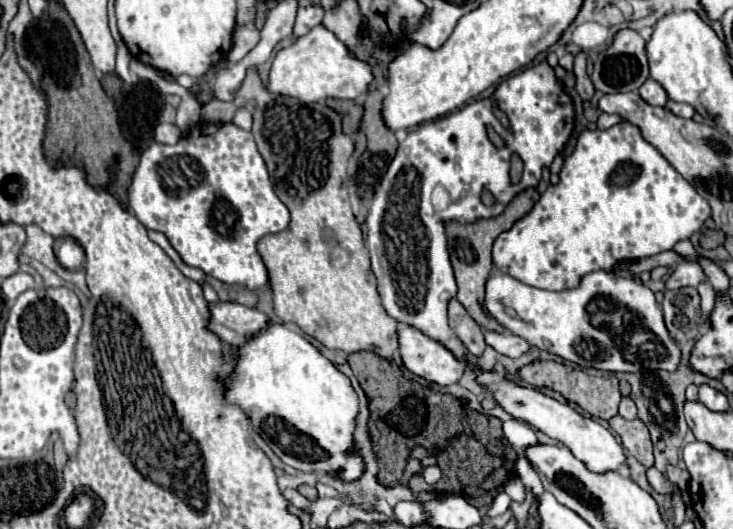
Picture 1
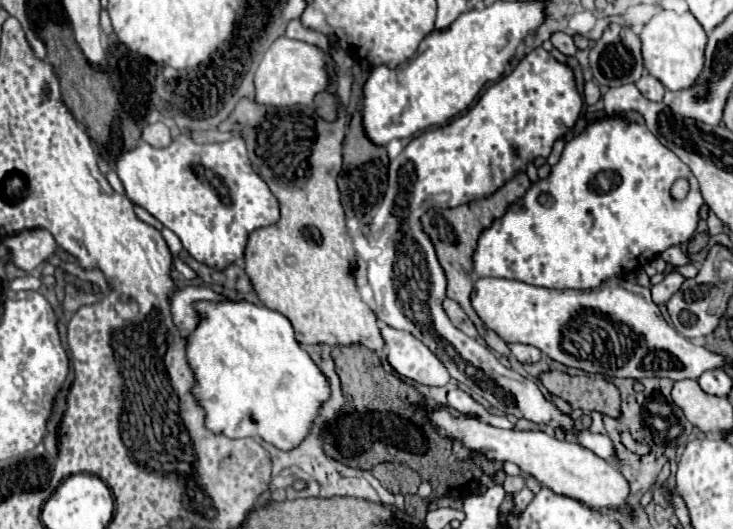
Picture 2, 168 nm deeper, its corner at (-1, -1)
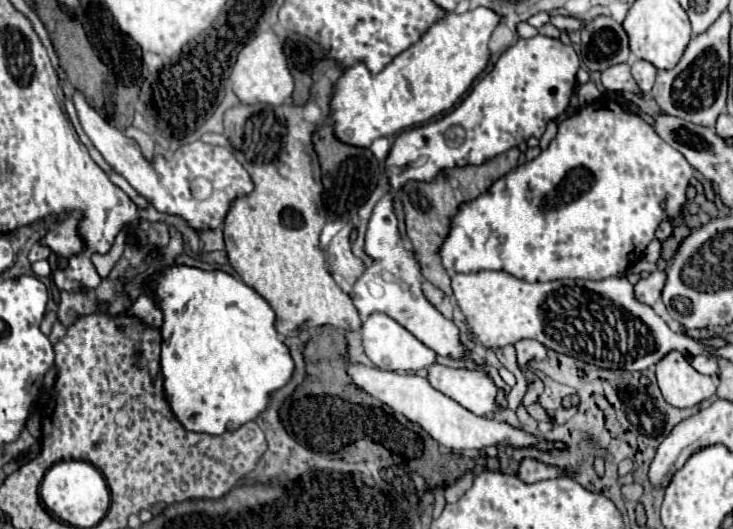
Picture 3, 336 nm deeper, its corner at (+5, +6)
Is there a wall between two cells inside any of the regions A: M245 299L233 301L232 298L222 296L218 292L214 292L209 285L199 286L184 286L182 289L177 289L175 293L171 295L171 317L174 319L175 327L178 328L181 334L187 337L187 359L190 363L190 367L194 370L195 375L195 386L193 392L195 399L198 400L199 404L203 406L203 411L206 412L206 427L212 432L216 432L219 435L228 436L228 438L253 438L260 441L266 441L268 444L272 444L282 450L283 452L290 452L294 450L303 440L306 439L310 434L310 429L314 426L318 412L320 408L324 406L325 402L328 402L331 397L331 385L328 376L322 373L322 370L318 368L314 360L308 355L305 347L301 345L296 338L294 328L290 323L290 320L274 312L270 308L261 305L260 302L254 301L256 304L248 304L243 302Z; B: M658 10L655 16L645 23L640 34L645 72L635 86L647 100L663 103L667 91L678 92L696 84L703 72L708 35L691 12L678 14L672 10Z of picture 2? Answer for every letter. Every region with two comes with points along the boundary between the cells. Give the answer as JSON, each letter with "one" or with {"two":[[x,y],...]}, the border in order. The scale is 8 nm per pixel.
{"A":{"two":[[232,301],[214,302],[200,300],[194,306],[199,316],[199,322],[187,337]]},"B":{"two":[[645,72],[653,75],[666,91]]}}

